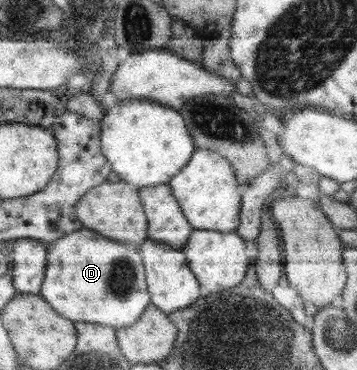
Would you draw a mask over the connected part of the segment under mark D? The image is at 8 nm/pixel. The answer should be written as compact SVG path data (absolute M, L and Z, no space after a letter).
M85 228L49 244L48 266L41 295L59 315L73 322L100 323L116 329L134 326L152 305L142 252L135 249L132 243L108 239Z

